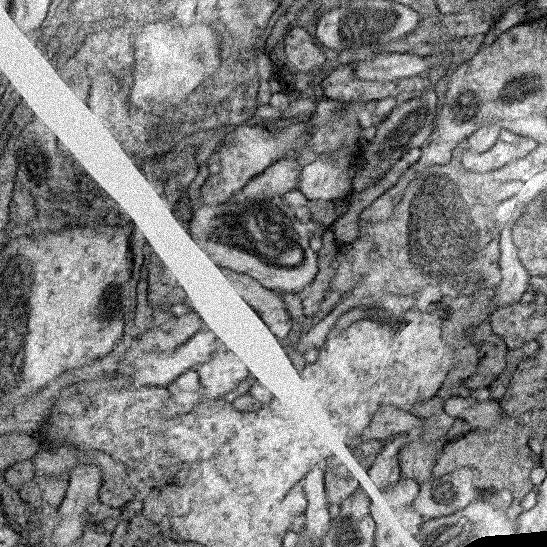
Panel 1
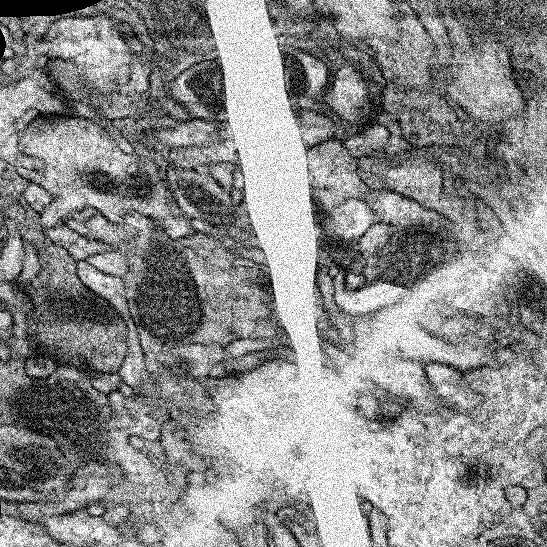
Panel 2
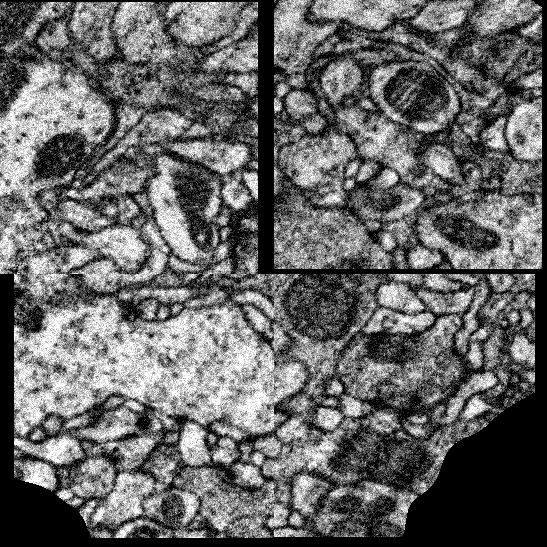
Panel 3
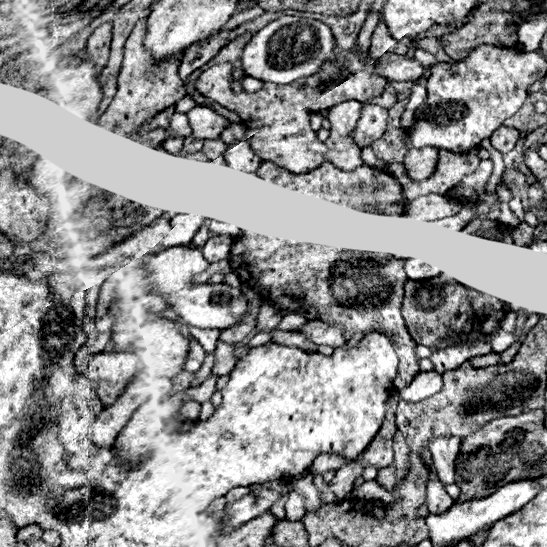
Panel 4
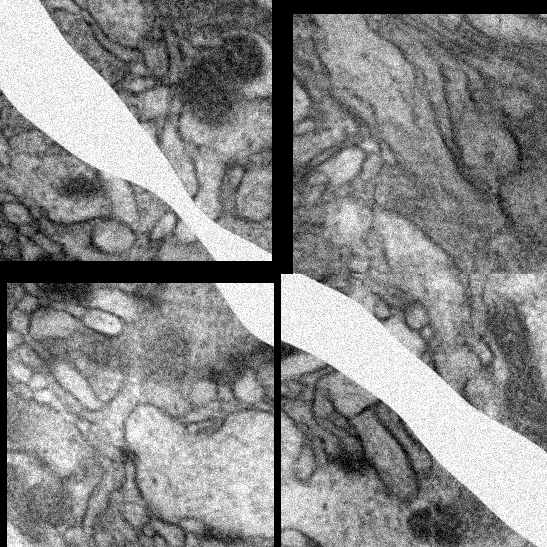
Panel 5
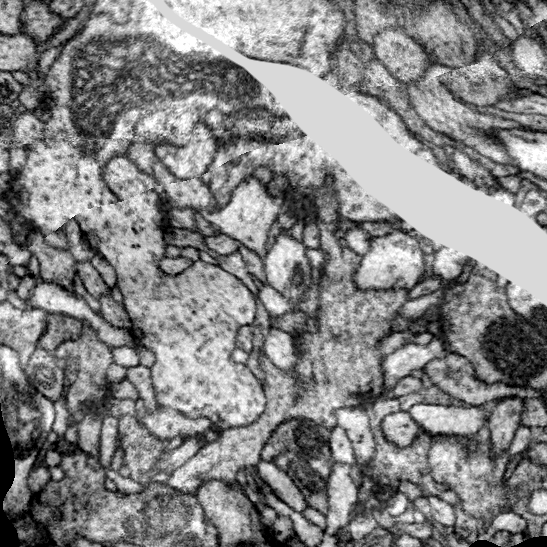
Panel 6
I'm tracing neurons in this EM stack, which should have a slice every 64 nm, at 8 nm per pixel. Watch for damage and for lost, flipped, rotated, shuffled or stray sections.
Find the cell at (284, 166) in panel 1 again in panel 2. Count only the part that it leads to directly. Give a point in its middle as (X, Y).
(393, 209)

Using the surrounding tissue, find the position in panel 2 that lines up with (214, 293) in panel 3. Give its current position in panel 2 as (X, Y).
(330, 354)

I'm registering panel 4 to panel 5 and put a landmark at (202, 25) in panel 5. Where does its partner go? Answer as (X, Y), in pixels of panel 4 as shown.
(335, 17)

